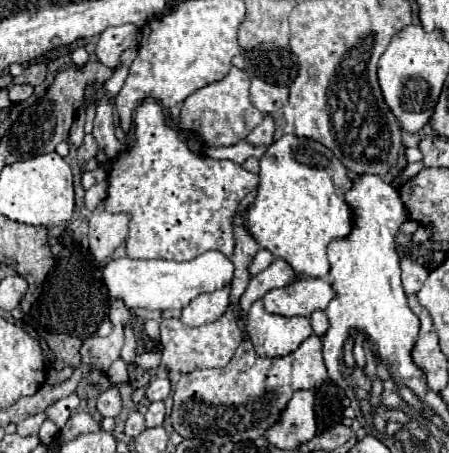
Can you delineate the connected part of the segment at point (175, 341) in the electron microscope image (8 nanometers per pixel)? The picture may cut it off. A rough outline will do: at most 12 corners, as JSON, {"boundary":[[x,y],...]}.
{"boundary":[[235,304],[215,322],[191,328],[161,322],[161,354],[169,370],[223,368],[241,330]]}

